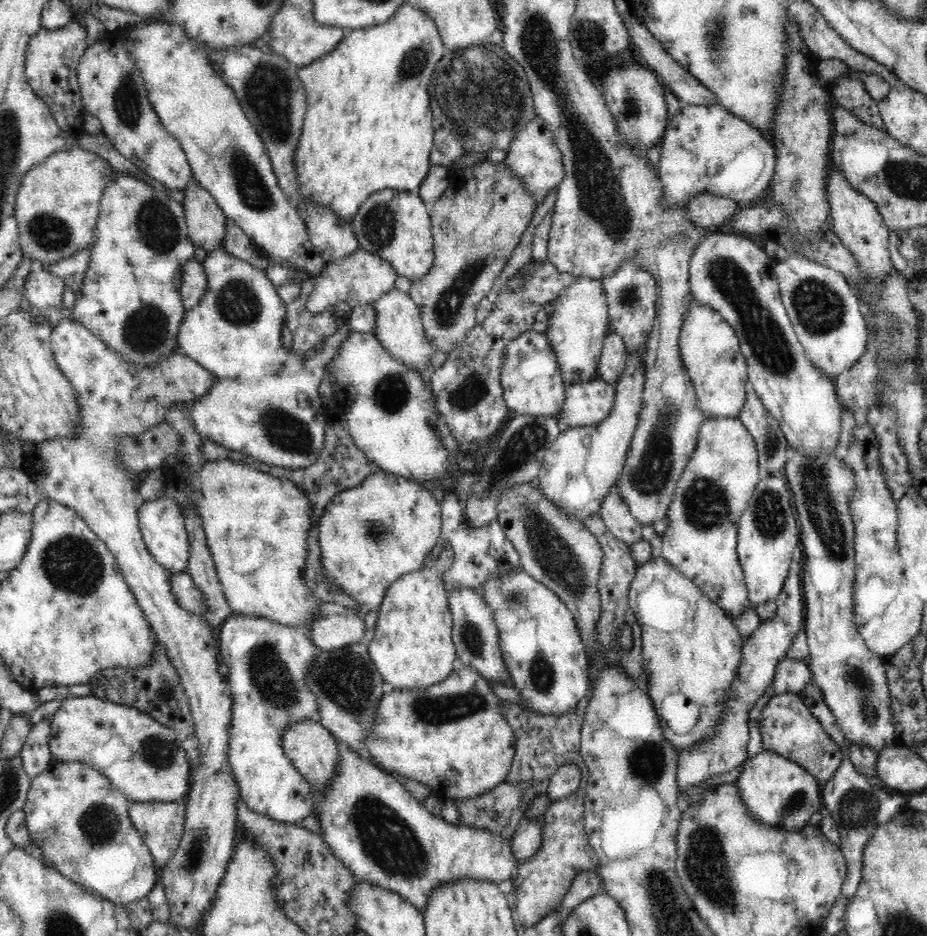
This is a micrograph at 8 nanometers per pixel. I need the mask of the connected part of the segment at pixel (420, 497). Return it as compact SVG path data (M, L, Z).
M378 471L376 474L371 474L366 477L366 480L359 484L359 486L353 487L352 490L344 490L340 494L336 494L335 498L332 498L330 504L326 506L325 512L322 514L319 520L319 544L321 549L321 560L322 567L324 567L324 573L326 573L326 581L338 585L344 593L350 594L352 598L358 601L358 606L352 608L357 611L357 614L364 619L364 616L369 613L369 611L378 611L382 600L388 590L388 586L392 586L392 582L396 582L400 576L404 574L410 574L410 572L416 572L416 570L422 570L424 568L424 563L426 563L426 558L432 552L440 547L440 532L442 530L442 514L441 514L441 504L438 500L434 498L433 494L424 489L418 483L410 481L408 478L404 478L392 473L386 473L386 471Z

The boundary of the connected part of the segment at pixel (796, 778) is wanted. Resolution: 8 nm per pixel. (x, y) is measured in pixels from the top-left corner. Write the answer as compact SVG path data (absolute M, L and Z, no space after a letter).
M764 749L754 758L746 760L735 781L748 813L766 825L795 831L808 826L810 817L824 807L822 784L796 762L786 759L776 751Z

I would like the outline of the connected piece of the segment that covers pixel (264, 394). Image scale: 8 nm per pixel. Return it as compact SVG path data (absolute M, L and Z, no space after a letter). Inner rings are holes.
M346 322L340 324L336 334L326 338L321 352L315 352L314 356L307 359L303 371L272 374L272 376L264 376L262 380L249 379L244 382L240 382L238 378L216 380L202 398L192 401L192 410L190 410L192 425L205 441L212 440L220 446L249 454L252 458L262 460L266 464L285 468L308 468L310 464L316 462L316 458L322 452L326 434L326 420L324 420L324 409L318 386L326 377L328 362L340 352L340 346L350 332Z

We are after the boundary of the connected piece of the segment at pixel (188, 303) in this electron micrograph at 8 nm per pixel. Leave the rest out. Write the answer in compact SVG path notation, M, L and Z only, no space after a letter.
M190 258L182 264L180 297L186 310L192 310L200 304L200 298L208 290L208 280L204 265L197 259Z

